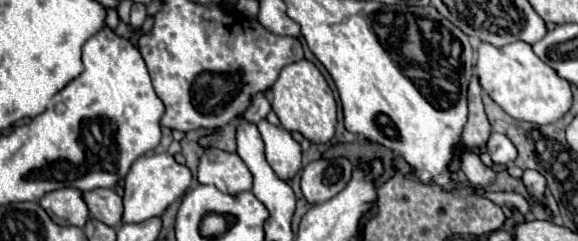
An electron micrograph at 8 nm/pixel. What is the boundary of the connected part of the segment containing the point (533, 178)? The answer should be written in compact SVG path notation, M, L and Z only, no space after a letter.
M527 169L523 173L523 183L531 195L531 199L539 205L543 205L543 195L545 195L545 177L541 173L535 173L531 169Z

